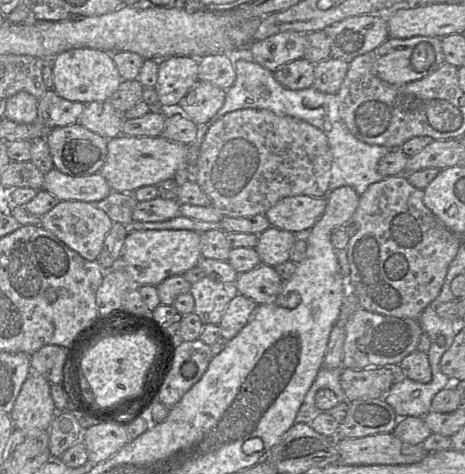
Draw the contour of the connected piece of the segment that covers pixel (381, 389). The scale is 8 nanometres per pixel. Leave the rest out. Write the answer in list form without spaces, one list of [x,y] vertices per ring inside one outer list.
[[[387,365],[382,368],[353,370],[343,368],[340,384],[347,401],[380,399],[390,390],[393,384],[404,378],[399,365]]]

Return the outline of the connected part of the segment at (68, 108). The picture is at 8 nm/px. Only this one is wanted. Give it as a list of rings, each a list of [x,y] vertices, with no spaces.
[[[47,89],[38,100],[37,122],[49,130],[77,123],[85,104],[62,98],[53,89]]]

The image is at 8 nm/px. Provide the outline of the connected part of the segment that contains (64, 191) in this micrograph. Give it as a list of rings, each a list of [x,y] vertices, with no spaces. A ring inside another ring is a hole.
[[[55,167],[45,173],[43,189],[60,201],[76,200],[89,203],[101,201],[112,192],[100,172],[74,177],[62,173]]]

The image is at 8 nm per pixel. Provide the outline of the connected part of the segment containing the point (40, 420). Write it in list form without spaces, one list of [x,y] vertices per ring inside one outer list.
[[[30,373],[24,381],[14,406],[9,414],[17,429],[49,430],[50,425],[57,415],[50,392],[51,383],[41,374]]]

